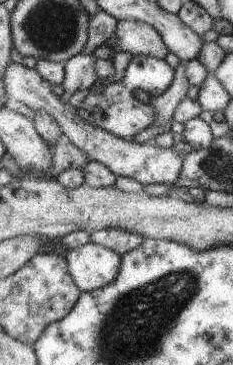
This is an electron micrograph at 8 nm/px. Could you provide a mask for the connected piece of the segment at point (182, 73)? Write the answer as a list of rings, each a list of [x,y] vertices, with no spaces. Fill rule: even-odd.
[[[182,61],[177,70],[177,79],[173,85],[160,97],[154,100],[153,104],[158,109],[156,122],[163,124],[167,121],[174,121],[174,115],[179,107],[179,104],[187,97],[189,89],[191,89],[191,81],[188,78],[187,63]]]

